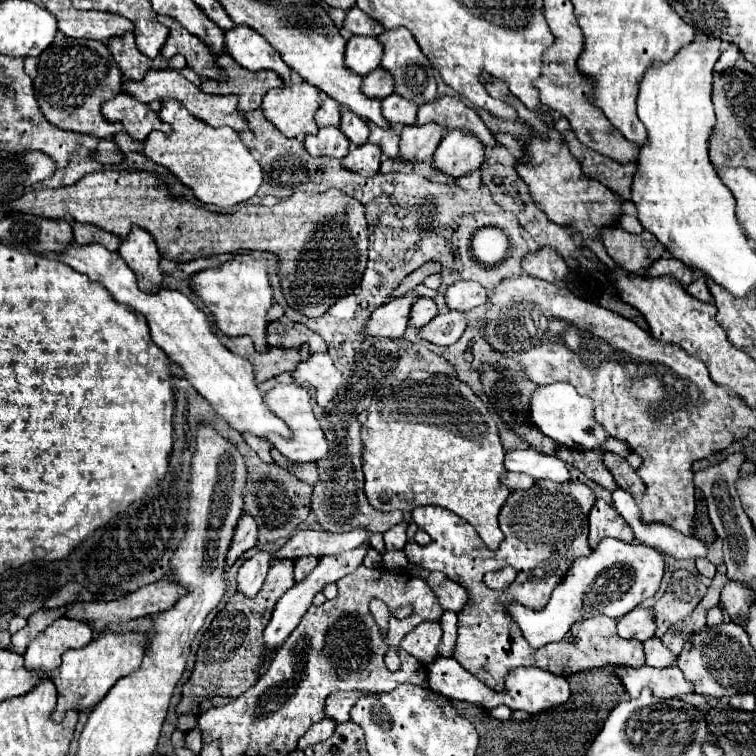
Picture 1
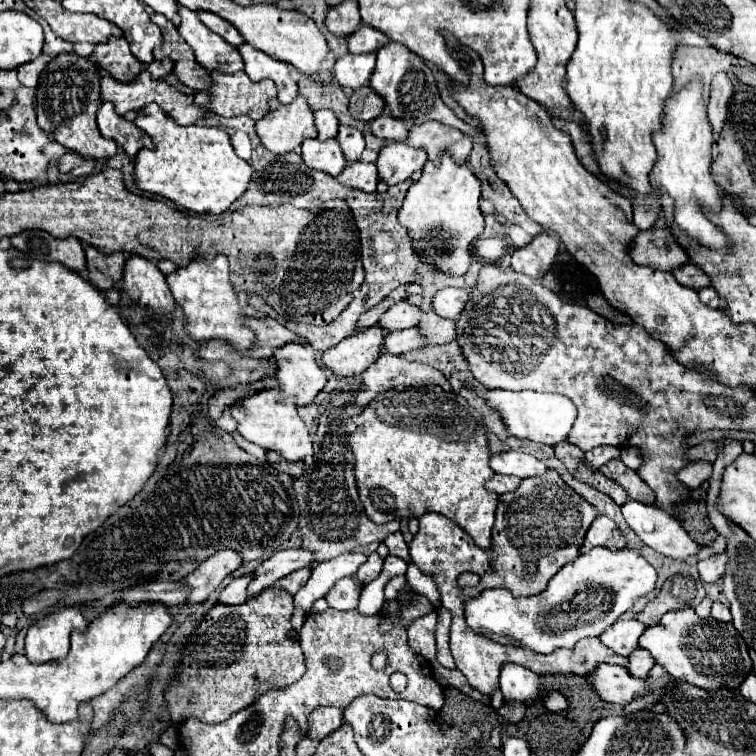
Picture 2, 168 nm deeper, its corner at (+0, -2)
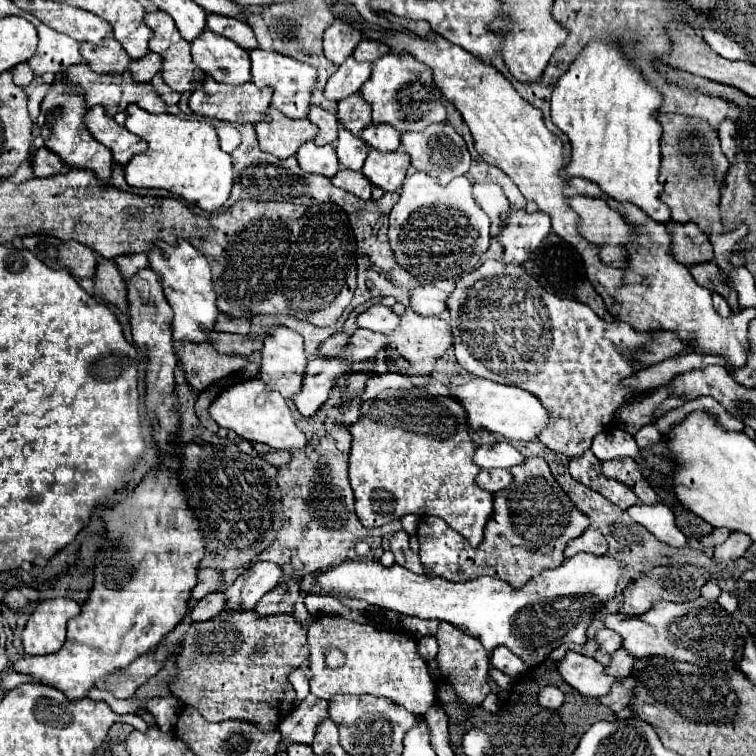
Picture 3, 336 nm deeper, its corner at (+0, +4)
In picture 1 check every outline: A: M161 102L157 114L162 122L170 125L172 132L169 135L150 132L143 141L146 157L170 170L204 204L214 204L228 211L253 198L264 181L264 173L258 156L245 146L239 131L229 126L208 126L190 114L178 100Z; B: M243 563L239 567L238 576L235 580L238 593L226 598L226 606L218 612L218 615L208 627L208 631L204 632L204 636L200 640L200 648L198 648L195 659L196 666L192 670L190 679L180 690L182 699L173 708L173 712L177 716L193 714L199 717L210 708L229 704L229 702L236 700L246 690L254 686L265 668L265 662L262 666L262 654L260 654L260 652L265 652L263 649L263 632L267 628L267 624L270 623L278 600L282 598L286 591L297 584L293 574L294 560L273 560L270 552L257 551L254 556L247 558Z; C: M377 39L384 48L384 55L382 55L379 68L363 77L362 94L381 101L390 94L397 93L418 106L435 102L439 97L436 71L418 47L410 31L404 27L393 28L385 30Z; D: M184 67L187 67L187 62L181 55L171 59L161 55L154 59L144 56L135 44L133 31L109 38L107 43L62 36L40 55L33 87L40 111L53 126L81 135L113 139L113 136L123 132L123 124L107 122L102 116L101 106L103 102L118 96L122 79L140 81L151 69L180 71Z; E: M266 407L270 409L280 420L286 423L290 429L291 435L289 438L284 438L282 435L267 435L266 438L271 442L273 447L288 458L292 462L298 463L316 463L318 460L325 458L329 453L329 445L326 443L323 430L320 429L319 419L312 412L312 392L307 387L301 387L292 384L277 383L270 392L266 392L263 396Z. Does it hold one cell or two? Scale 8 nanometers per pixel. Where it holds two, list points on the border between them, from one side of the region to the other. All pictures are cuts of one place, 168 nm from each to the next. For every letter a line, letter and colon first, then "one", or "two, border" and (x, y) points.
A: one
B: two, border (273, 560), (269, 565), (261, 587), (253, 597), (238, 593)
C: two, border (379, 67), (386, 71), (393, 79), (394, 92)
D: two, border (106, 43), (105, 46), (124, 77)
E: one

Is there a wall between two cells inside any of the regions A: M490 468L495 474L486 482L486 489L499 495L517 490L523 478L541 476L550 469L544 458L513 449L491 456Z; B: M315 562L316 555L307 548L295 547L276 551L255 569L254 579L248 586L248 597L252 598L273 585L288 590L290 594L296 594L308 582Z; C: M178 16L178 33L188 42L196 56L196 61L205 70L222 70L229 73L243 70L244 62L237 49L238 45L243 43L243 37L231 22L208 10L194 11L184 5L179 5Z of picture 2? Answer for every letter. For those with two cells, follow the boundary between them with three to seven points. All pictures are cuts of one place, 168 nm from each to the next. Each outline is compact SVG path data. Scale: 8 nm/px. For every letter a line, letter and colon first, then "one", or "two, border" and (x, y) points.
A: two, border (495, 474), (513, 474), (521, 479)
B: two, border (310, 567), (299, 567), (282, 576), (274, 584)
C: two, border (197, 11), (197, 17), (204, 24), (236, 47)

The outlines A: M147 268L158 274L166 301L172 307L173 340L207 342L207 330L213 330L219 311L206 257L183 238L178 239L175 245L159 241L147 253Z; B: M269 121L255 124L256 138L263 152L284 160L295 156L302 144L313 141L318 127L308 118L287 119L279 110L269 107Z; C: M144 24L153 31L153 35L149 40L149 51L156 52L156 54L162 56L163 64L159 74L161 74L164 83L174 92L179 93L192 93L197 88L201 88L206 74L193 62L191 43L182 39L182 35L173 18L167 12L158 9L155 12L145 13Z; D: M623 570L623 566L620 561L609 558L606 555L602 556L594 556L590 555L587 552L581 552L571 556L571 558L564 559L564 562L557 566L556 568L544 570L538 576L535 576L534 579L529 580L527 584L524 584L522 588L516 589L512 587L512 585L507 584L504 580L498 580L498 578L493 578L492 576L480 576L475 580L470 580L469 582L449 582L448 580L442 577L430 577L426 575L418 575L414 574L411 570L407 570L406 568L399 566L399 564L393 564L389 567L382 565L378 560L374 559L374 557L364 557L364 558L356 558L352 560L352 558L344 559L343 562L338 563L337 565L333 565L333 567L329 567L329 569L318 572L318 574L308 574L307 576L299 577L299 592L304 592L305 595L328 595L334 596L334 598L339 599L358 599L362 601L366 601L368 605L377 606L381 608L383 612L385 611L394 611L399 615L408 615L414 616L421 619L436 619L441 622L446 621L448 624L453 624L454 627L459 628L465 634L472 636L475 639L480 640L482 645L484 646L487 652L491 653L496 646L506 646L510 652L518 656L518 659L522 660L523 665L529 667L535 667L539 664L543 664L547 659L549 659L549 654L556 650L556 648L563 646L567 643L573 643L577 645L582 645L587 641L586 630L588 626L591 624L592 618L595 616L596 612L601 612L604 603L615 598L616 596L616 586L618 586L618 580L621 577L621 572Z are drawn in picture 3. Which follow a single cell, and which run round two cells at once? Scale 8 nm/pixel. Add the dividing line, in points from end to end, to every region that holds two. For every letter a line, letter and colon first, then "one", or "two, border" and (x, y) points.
A: one
B: one
C: one
D: one

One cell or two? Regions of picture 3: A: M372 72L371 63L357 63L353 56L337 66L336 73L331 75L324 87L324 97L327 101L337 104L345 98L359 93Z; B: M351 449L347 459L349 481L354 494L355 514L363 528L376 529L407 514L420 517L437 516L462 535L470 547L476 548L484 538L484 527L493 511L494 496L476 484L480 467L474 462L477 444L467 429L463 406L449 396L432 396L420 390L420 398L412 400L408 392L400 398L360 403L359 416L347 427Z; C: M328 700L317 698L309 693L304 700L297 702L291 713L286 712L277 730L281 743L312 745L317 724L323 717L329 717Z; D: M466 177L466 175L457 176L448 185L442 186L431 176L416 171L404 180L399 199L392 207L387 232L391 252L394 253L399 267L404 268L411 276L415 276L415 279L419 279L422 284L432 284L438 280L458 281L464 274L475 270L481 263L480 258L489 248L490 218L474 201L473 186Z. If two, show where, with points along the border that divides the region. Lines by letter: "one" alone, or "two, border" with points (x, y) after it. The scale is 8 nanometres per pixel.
A: one
B: one
C: one
D: one

